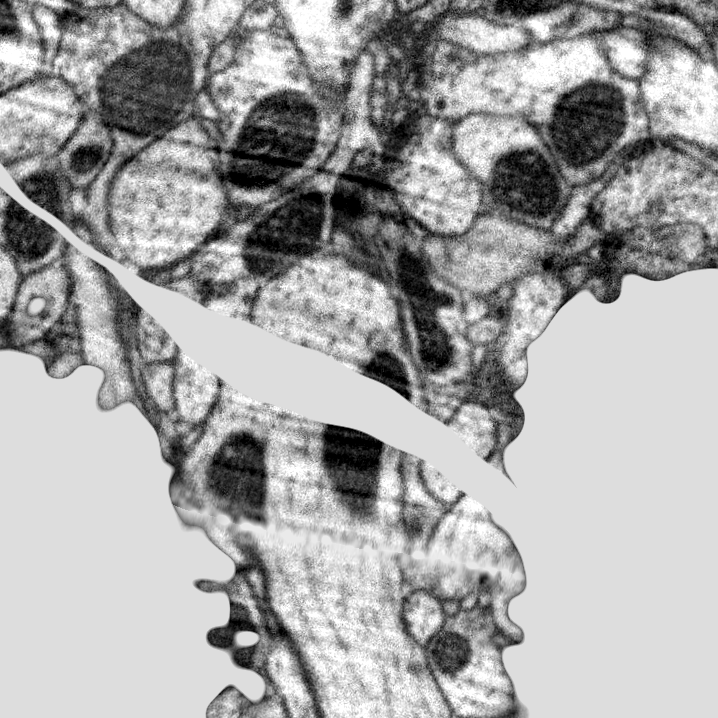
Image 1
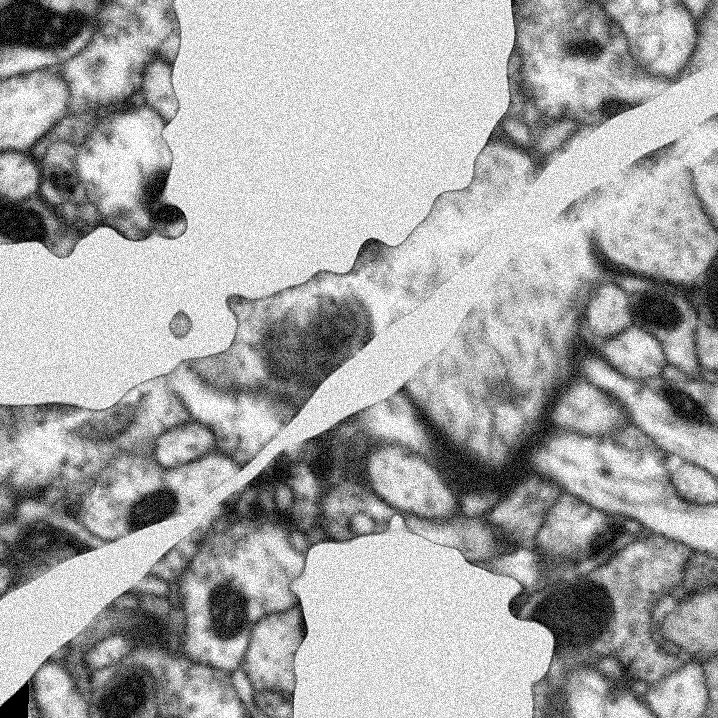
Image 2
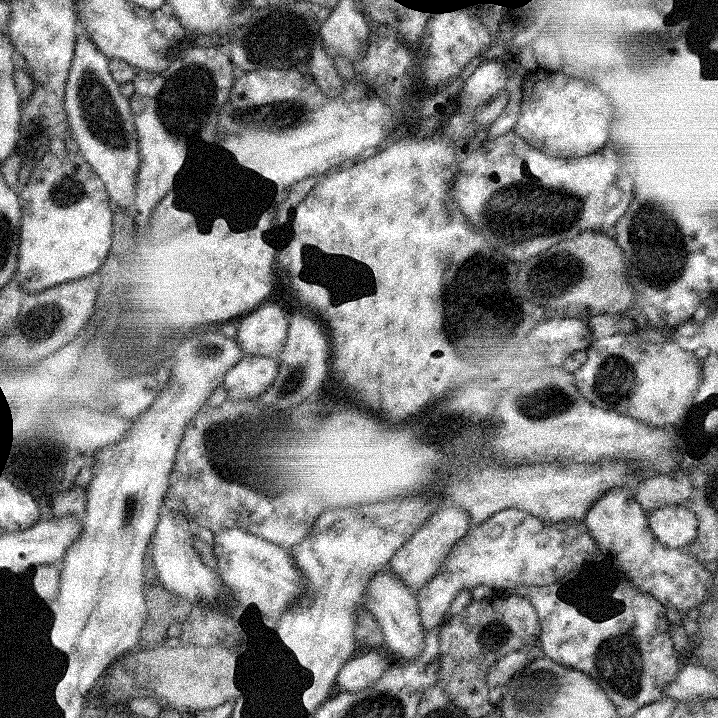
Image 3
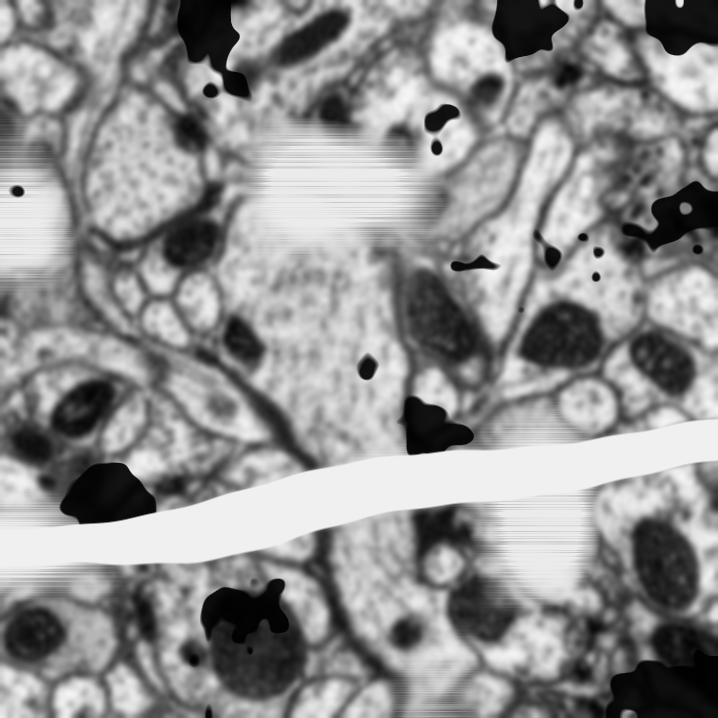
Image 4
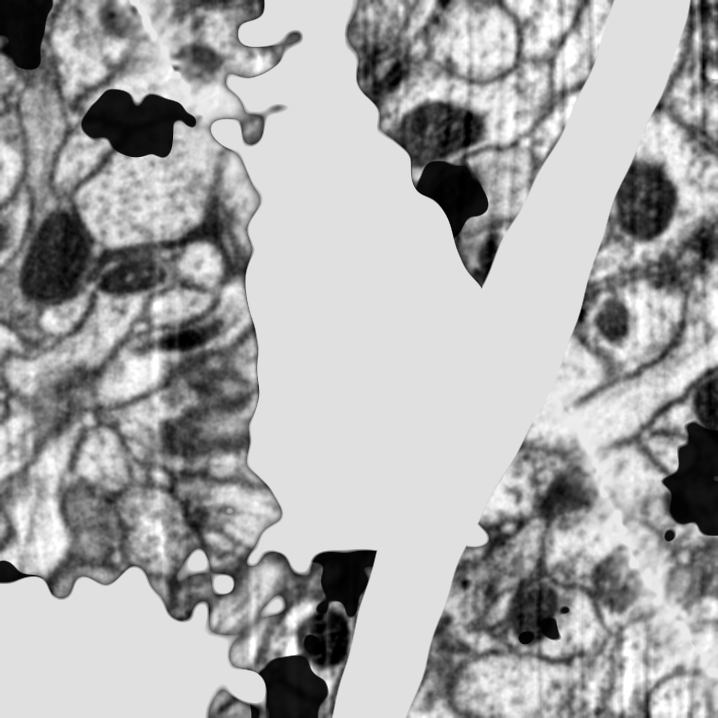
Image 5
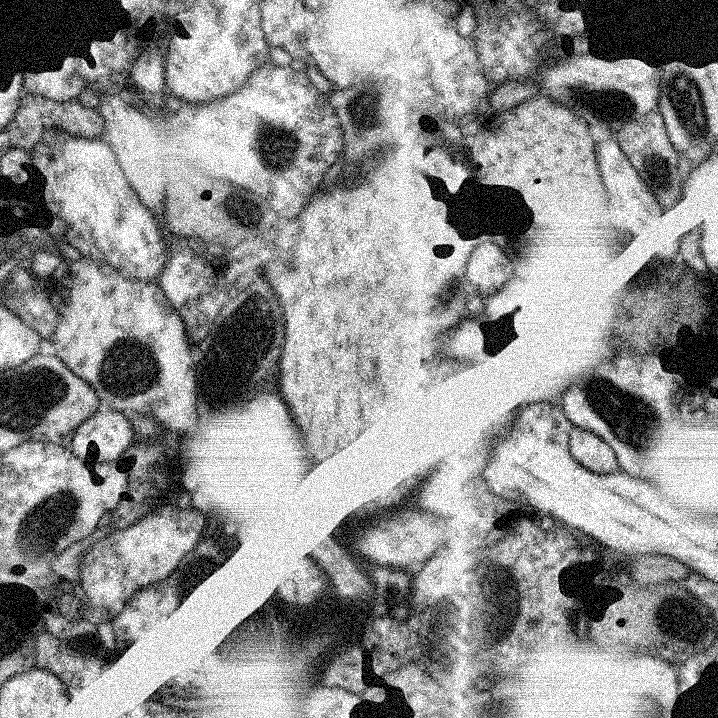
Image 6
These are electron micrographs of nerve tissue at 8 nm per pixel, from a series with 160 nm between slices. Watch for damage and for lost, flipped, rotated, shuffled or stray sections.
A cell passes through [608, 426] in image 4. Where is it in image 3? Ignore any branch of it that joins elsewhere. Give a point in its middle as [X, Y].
[675, 527]

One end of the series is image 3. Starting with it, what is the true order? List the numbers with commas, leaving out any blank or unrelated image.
3, 5, 2, 6, 4, 1

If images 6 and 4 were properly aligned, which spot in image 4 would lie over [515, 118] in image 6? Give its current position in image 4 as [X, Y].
[173, 127]

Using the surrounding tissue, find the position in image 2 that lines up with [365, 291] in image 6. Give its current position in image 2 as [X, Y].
[483, 323]

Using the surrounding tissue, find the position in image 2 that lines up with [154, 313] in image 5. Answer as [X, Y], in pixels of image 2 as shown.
[648, 355]

